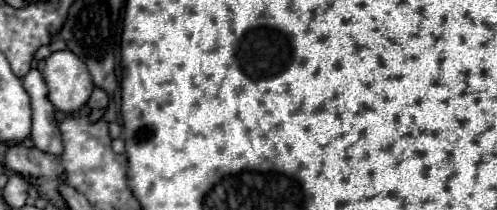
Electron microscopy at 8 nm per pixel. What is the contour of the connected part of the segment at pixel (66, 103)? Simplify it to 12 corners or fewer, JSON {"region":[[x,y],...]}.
{"region":[[68,49],[46,59],[52,105],[74,113],[94,89],[86,65]]}

